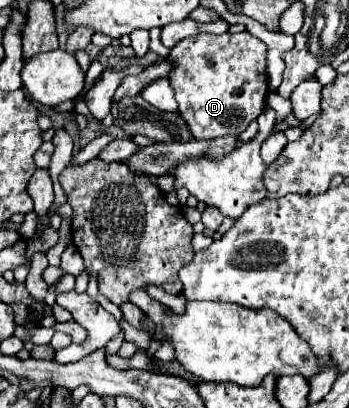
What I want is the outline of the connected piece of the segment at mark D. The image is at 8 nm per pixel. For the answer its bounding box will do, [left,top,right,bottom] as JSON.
[168,30,268,140]

